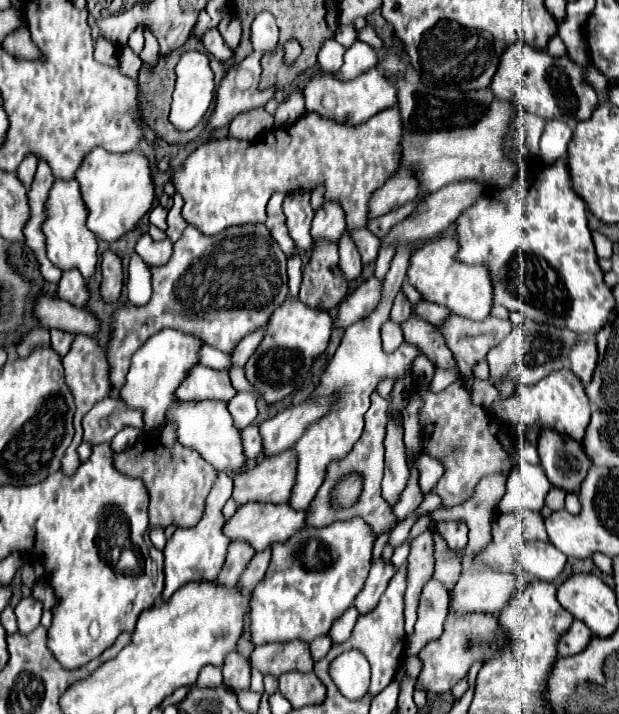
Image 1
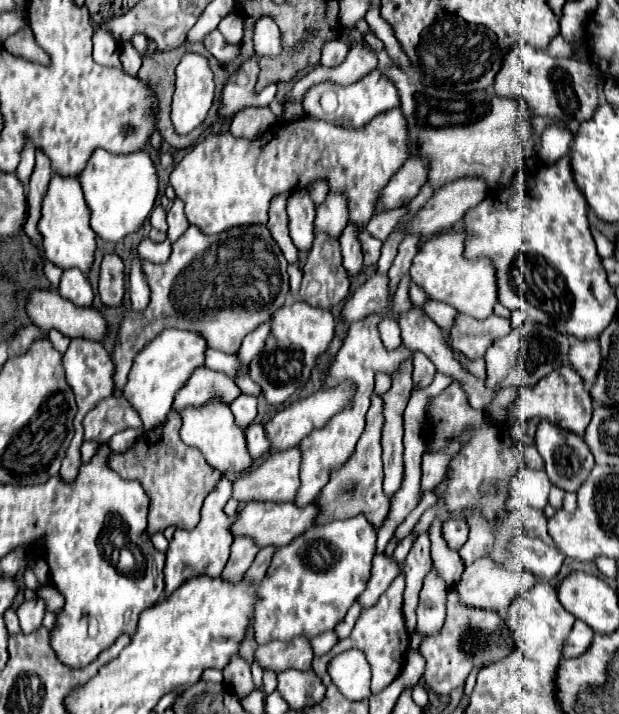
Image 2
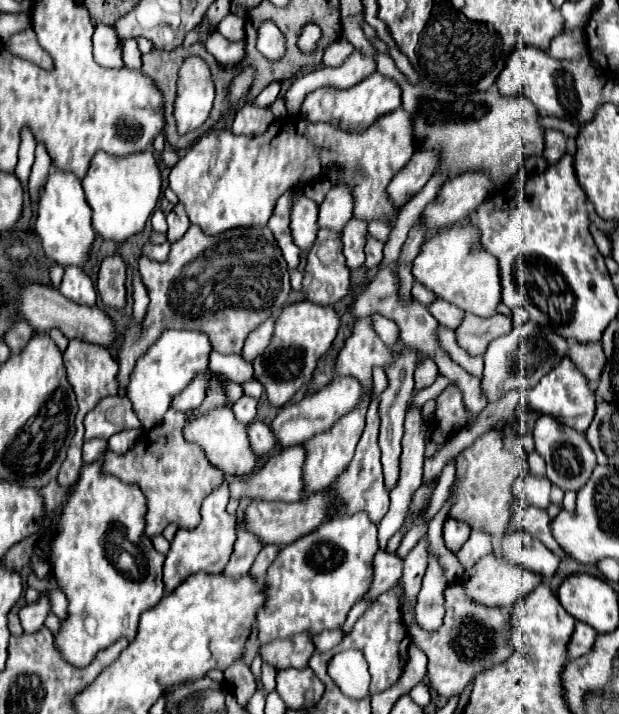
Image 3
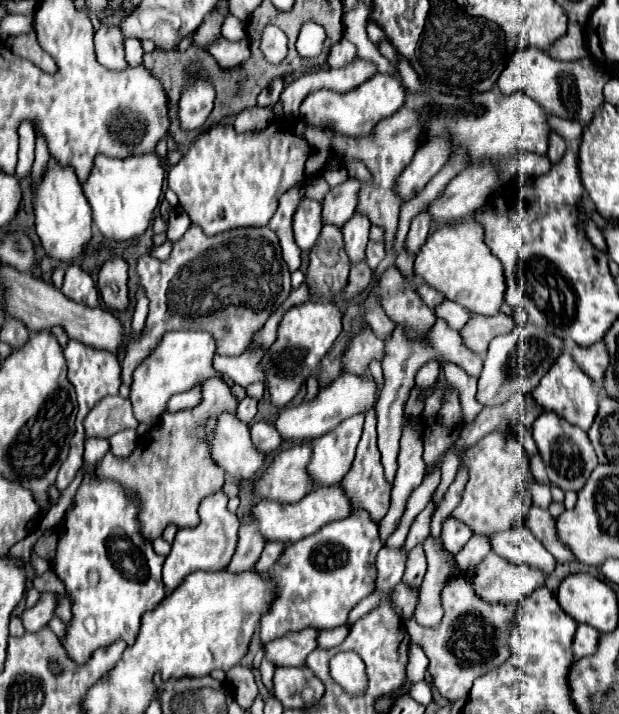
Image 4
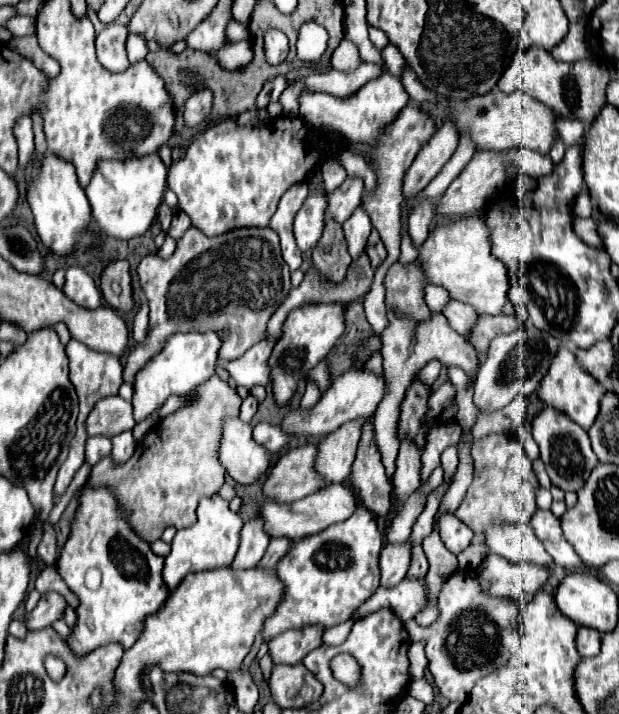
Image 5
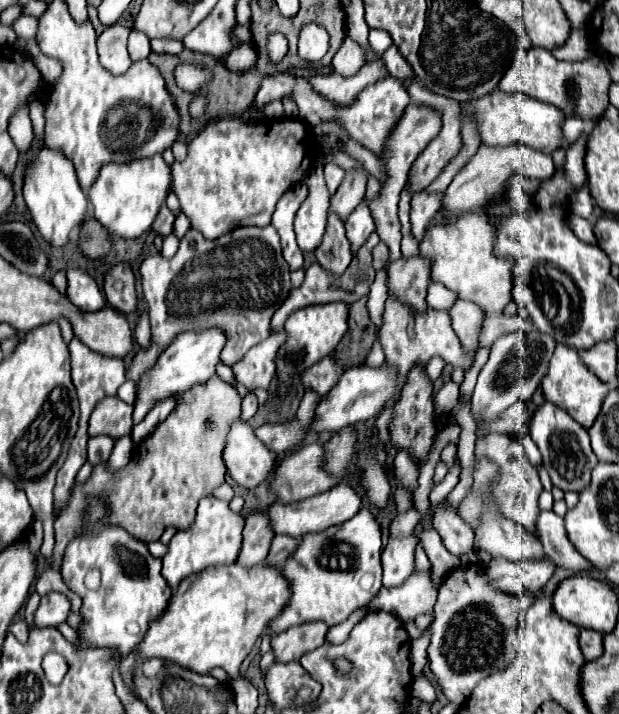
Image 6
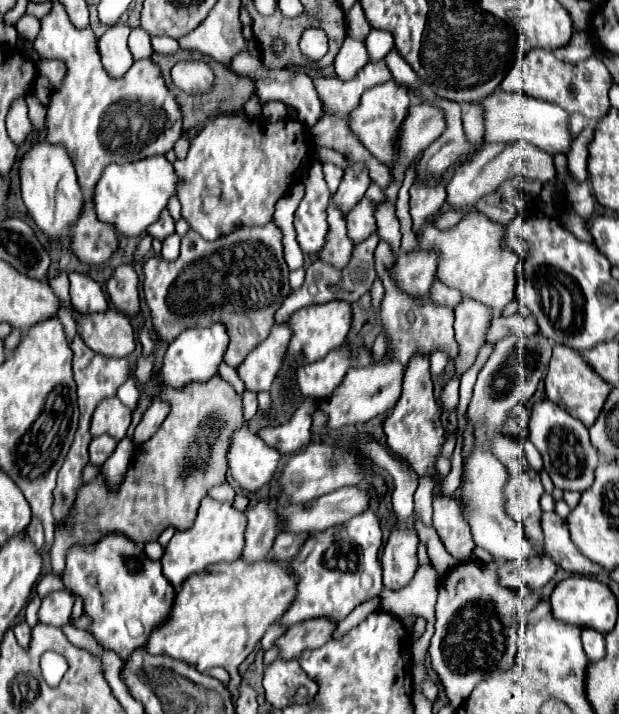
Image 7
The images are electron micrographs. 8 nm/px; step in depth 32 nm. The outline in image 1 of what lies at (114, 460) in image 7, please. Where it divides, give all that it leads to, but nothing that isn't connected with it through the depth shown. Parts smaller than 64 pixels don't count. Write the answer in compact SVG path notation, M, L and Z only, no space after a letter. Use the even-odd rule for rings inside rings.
M132 426L120 430L120 432L112 438L112 450L114 450L114 452L124 452L126 448L130 448L130 446L138 440L138 436L140 436L140 430L136 430L136 428L132 428Z

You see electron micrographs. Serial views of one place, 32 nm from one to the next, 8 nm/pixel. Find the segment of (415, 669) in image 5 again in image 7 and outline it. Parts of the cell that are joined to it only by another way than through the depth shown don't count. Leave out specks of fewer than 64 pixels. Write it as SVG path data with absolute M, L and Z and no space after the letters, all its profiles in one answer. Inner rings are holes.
M420 566L416 570L416 576L400 588L398 592L392 592L388 588L382 588L380 592L380 608L405 620L409 616L424 616L427 621L426 632L420 639L412 642L412 660L424 662L426 650L430 645L430 638L434 633L435 624L435 604L436 594L438 594L438 584L436 584L436 572L432 566ZM434 588L434 590L432 590Z

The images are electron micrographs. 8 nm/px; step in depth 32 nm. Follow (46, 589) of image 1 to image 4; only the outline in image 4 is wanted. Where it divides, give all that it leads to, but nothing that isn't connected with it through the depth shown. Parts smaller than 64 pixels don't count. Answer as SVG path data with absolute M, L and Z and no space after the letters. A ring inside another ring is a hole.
M57 593L58 607L56 615L66 624L72 619L71 604L67 599L65 595Z

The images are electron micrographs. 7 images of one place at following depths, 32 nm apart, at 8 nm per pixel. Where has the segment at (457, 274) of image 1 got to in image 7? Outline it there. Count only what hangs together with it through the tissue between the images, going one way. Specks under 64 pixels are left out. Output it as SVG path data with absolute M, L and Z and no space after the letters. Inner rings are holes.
M472 210L454 228L448 230L440 230L432 224L426 224L418 236L418 246L422 250L434 250L438 254L436 280L460 290L462 296L488 306L494 314L500 314L506 304L516 300L516 264L520 262L514 252L504 250L500 246L502 234L502 224L490 220L478 210Z

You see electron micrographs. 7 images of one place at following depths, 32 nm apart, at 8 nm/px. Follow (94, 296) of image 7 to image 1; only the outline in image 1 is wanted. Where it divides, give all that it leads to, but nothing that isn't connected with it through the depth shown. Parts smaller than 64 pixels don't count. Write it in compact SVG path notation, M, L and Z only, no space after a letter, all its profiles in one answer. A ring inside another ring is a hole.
M68 270L62 274L58 282L58 298L70 302L72 306L84 306L88 302L88 288L80 272Z

